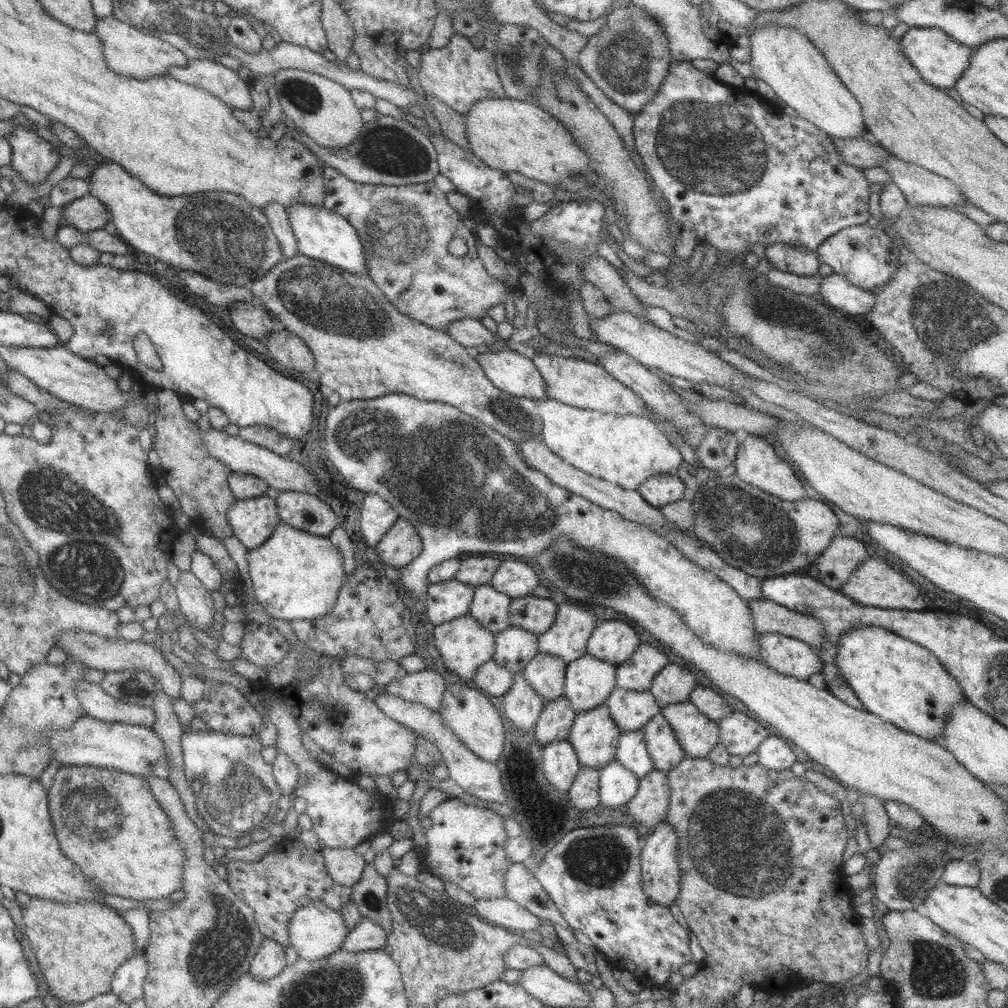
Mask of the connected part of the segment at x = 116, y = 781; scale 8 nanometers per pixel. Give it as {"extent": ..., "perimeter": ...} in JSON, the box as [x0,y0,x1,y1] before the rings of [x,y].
{"extent":[47,765,186,902],"perimeter":[[[64,765],[64,767],[59,767],[54,782],[47,791],[49,792],[49,810],[62,852],[80,868],[80,871],[86,876],[87,880],[100,891],[103,891],[107,895],[116,895],[143,902],[144,900],[169,899],[169,896],[174,893],[174,891],[181,890],[186,854],[184,854],[182,844],[180,844],[178,838],[176,838],[176,832],[170,818],[168,818],[166,812],[162,810],[161,804],[158,804],[152,791],[150,791],[148,779],[144,779],[144,777],[140,775],[133,775],[116,769],[105,769],[86,765]]]}

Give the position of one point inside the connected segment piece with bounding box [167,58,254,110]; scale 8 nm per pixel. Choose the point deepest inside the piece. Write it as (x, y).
(222, 82)

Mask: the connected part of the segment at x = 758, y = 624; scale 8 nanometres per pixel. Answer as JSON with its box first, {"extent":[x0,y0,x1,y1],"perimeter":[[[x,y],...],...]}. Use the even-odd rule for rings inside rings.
{"extent":[748,599,824,648],"perimeter":[[[752,599],[748,606],[754,616],[754,630],[760,634],[780,633],[802,640],[814,648],[824,644],[824,628],[812,616],[790,610],[771,600]]]}

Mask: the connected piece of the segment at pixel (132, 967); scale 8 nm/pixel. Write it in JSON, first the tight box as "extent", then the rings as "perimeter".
{"extent":[112,954,148,1005],"perimeter":[[[136,954],[116,969],[112,979],[112,990],[120,1000],[130,1005],[134,1000],[144,998],[143,984],[148,972],[147,956]]]}

